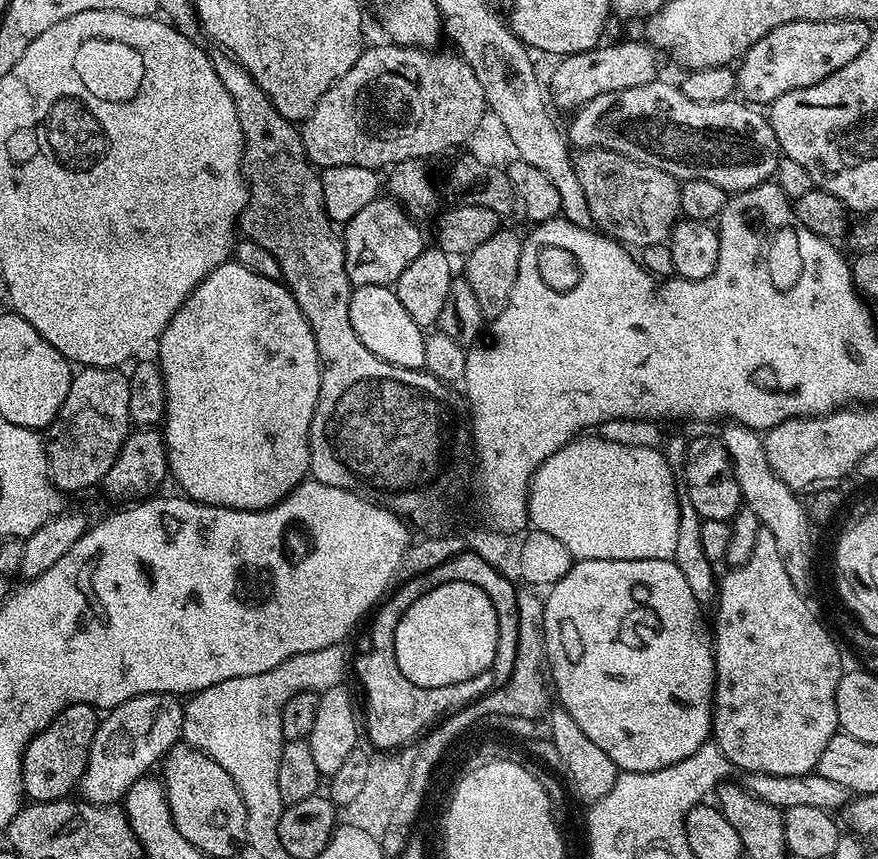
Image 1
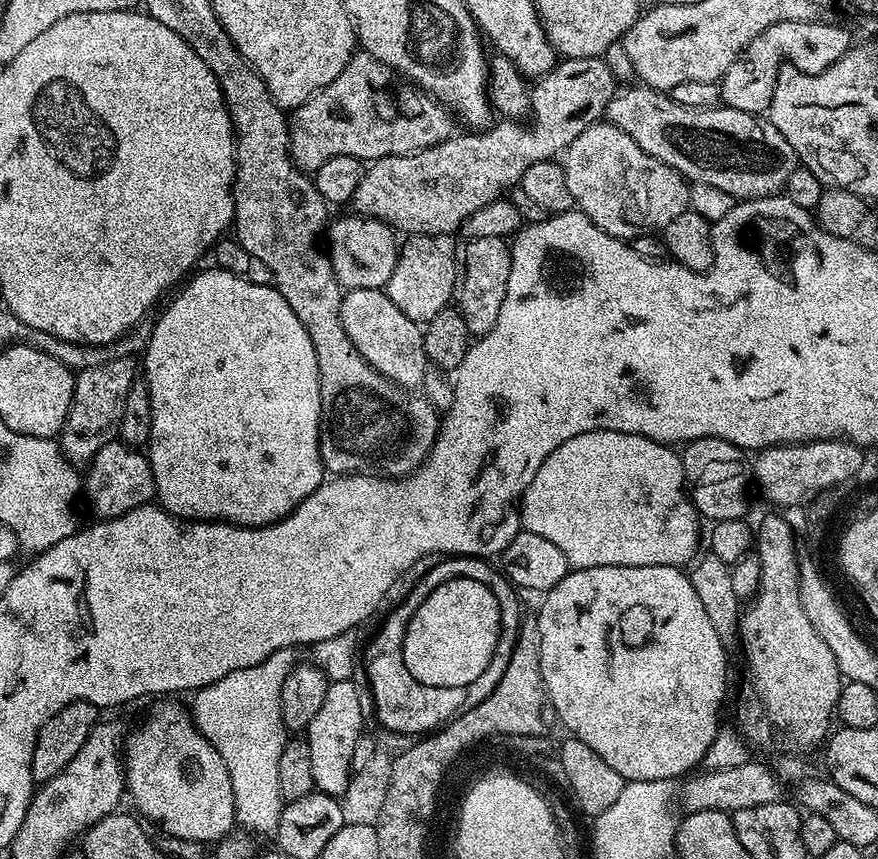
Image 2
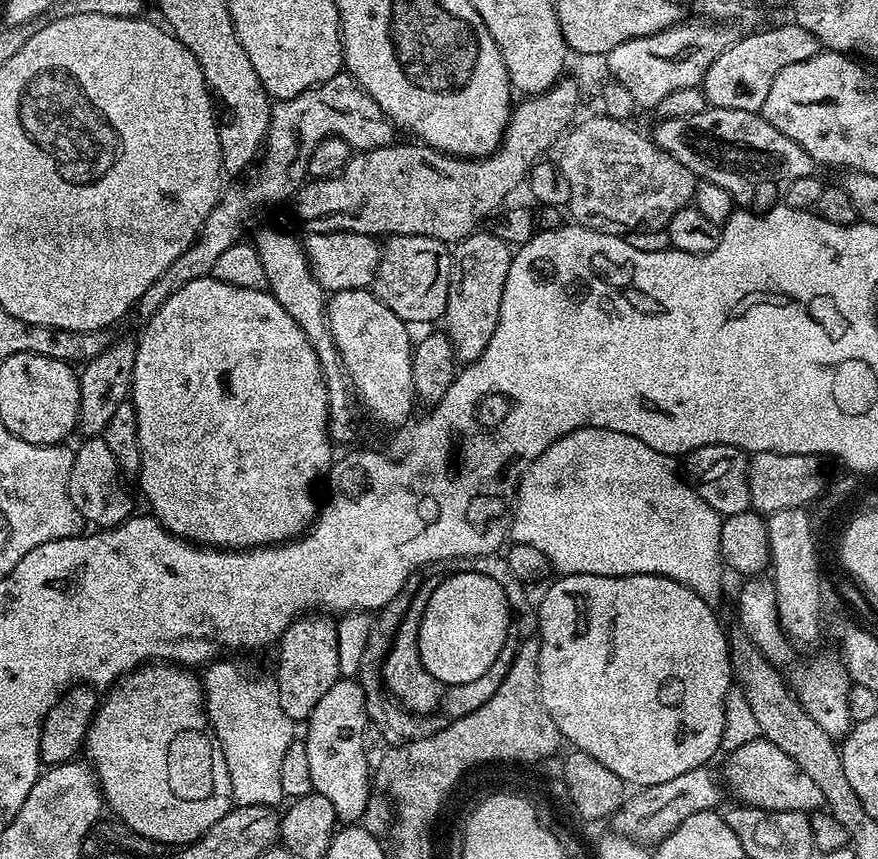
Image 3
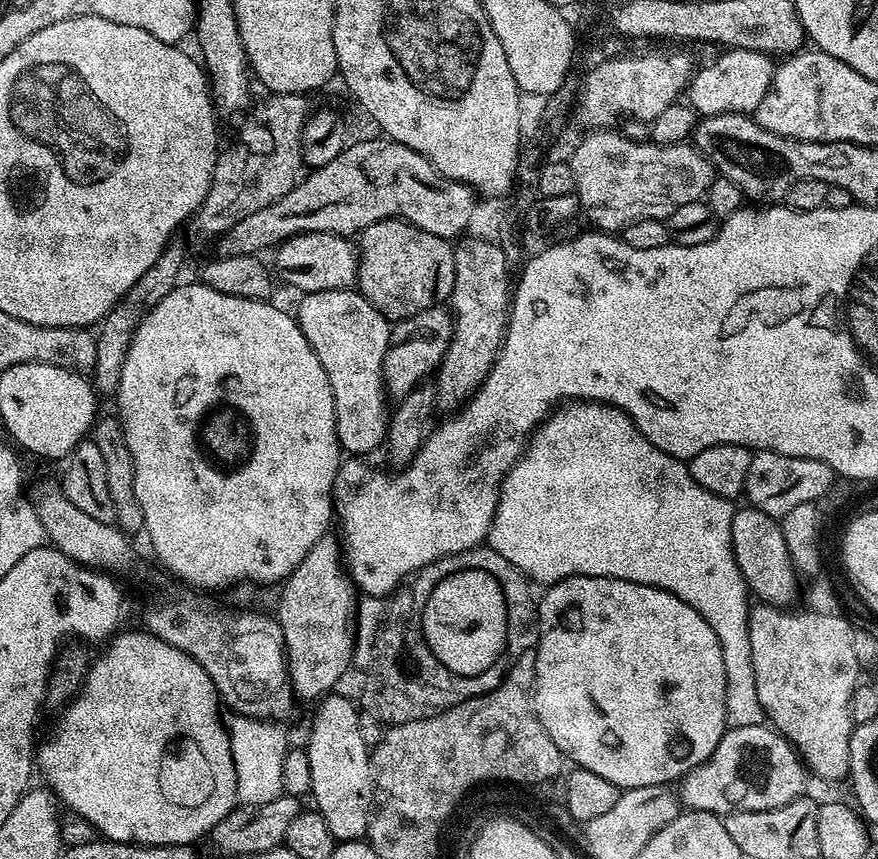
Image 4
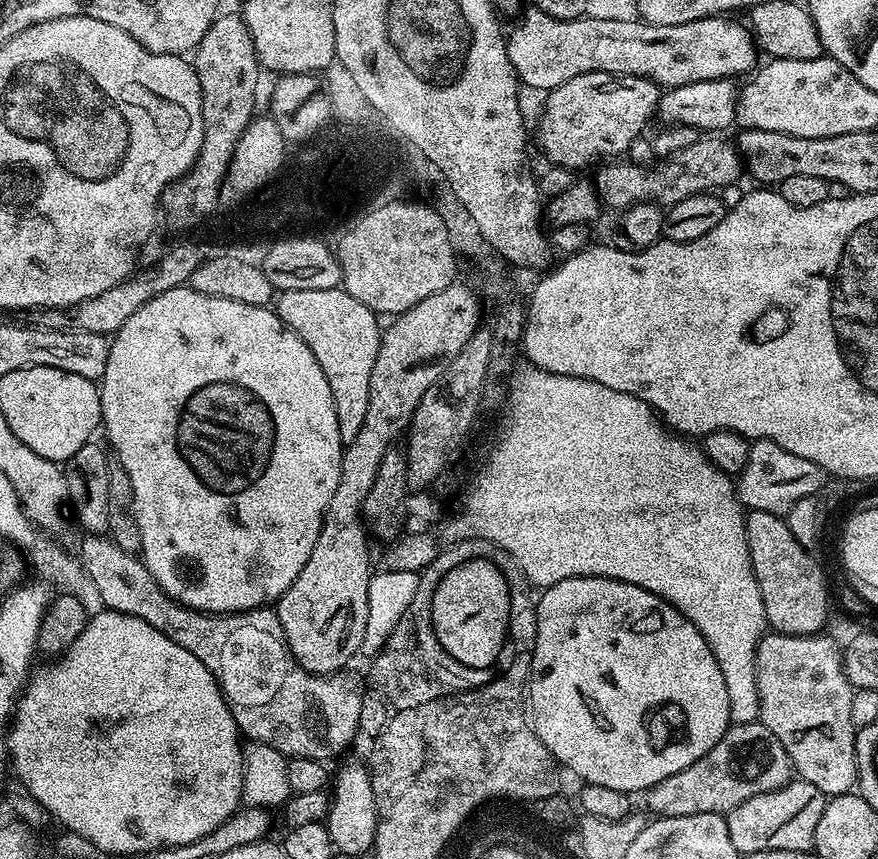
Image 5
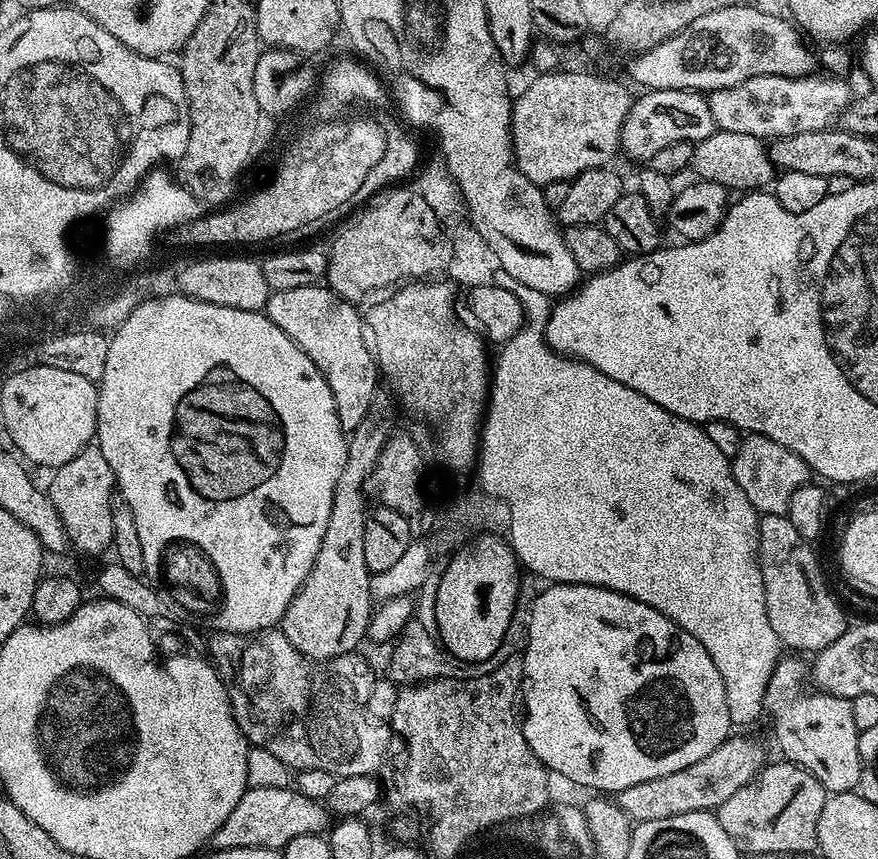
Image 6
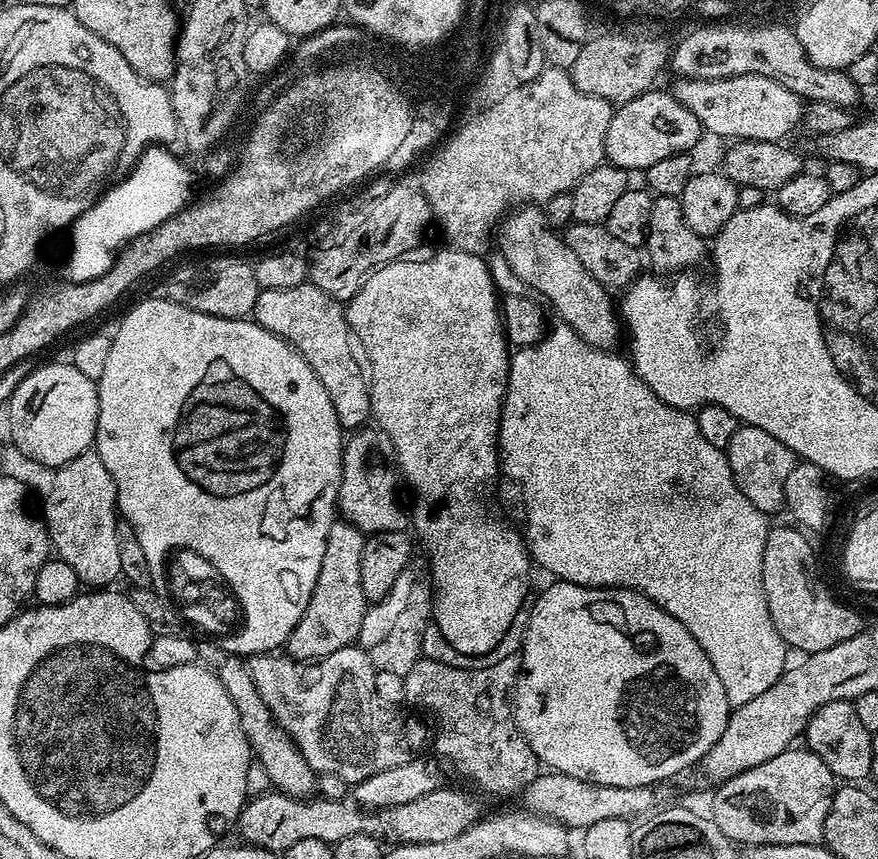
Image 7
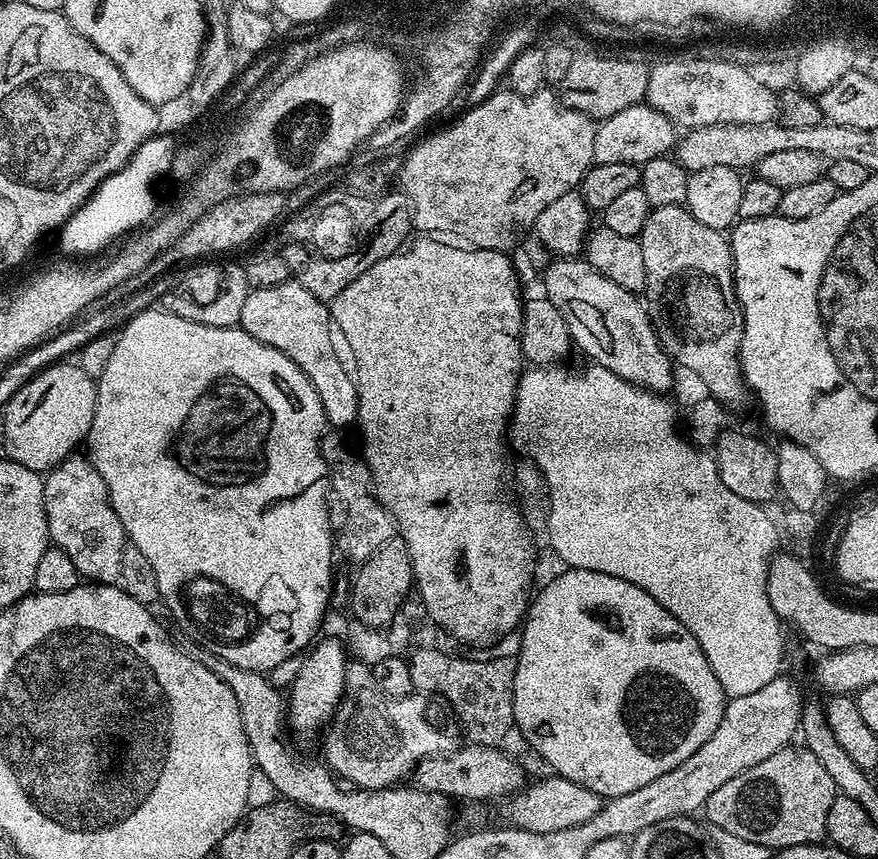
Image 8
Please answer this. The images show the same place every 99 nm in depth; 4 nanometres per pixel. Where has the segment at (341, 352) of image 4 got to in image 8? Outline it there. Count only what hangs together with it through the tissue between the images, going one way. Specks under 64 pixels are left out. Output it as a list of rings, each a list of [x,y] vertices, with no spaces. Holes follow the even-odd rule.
[[[290,278],[278,286],[254,288],[249,291],[246,303],[242,305],[242,318],[239,327],[244,328],[246,334],[258,338],[258,342],[262,342],[266,346],[274,346],[274,350],[286,354],[286,358],[290,358],[290,362],[294,362],[298,366],[298,370],[302,370],[302,374],[306,374],[306,378],[310,378],[310,382],[324,407],[327,423],[331,427],[333,424],[336,428],[348,428],[351,424],[353,427],[357,423],[358,390],[356,382],[353,373],[349,369],[348,372],[344,369],[344,364],[340,361],[335,346],[332,345],[334,325],[329,305],[325,301],[314,298],[314,294],[310,294],[310,290],[306,290],[306,286],[299,284],[295,278]]]

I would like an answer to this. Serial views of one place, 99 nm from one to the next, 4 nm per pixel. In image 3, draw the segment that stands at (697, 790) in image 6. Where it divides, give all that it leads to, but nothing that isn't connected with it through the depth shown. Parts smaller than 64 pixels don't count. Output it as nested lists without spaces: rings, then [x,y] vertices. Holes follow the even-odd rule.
[[[763,738],[754,742],[746,742],[746,746],[738,746],[738,750],[727,753],[726,759],[728,761],[724,764],[722,780],[727,791],[729,788],[740,799],[737,801],[741,805],[750,808],[778,810],[779,812],[807,812],[809,814],[815,814],[825,807],[826,803],[822,790],[818,790],[817,784],[809,778],[806,770],[802,770],[802,766],[798,766],[798,762],[794,762],[794,758],[790,758],[790,754],[778,750],[778,746],[774,746],[774,742]]]

